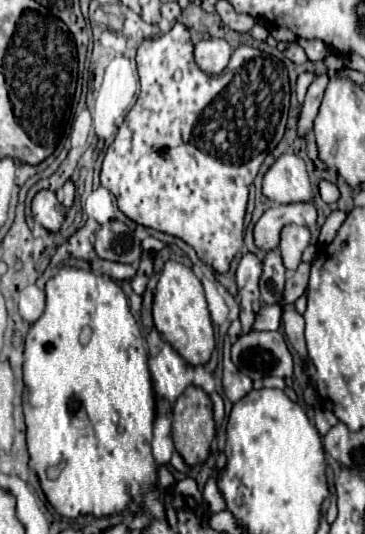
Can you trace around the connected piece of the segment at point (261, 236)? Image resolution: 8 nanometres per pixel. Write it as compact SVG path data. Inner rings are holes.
M298 202L298 204L278 204L266 210L254 226L254 244L266 254L280 244L280 230L286 224L312 226L316 224L316 208L314 204Z

